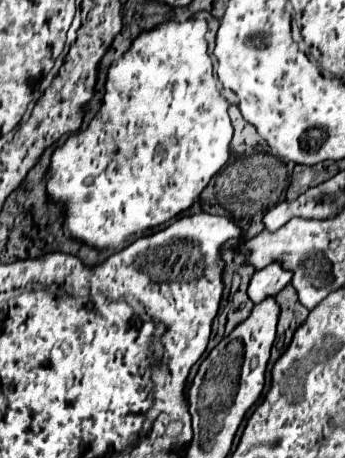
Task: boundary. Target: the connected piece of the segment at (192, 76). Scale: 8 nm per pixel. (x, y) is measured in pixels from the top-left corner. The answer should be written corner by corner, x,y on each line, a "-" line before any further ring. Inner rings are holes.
189,19
189,21
183,21
183,23
167,21
167,23
159,25
159,29
153,29
151,33
141,33
141,37
135,39
135,43
131,45
131,49
123,55
123,58
120,58
109,68
109,77
107,77
107,85
105,85
107,87
105,101
103,101
99,113
89,123
87,131
71,135
63,147
55,149
55,153
51,157
51,167
49,167
49,173
47,173
47,195
49,195
51,201
65,201
65,211
67,211
67,223
65,225
67,225
71,237
81,239
83,243
87,243
95,249
105,249
105,247
117,249
117,247
125,245
127,237
131,237
135,233
141,233
149,227
159,227
163,223
169,223
175,215
189,209
199,199
201,191
207,187
211,177
227,163
229,143
231,143
231,137
233,137
233,125
231,125
229,115
227,115
229,103
217,91
217,81
213,77
212,59
207,53
205,31
207,31
206,20

